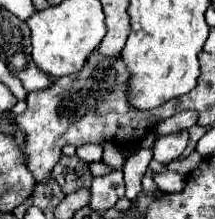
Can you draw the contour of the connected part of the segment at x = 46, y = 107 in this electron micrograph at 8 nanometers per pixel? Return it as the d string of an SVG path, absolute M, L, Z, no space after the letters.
M92 53L80 73L54 79L48 89L34 91L28 95L28 109L16 117L16 125L24 133L24 157L28 171L42 183L52 167L58 163L64 145L84 145L96 143L100 145L102 133L124 131L124 123L106 123L108 115L126 115L130 111L126 103L126 81L128 69L120 57L102 57L100 53Z

